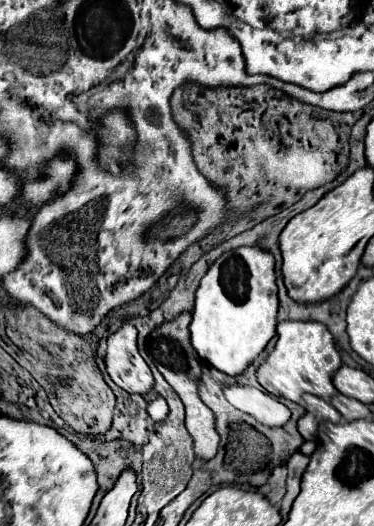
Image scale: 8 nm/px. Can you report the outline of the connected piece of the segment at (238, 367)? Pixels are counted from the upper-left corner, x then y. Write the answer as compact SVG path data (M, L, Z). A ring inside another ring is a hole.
M242 246L224 252L206 272L192 310L192 346L210 366L228 376L242 374L276 334L278 288L274 256L260 248Z

